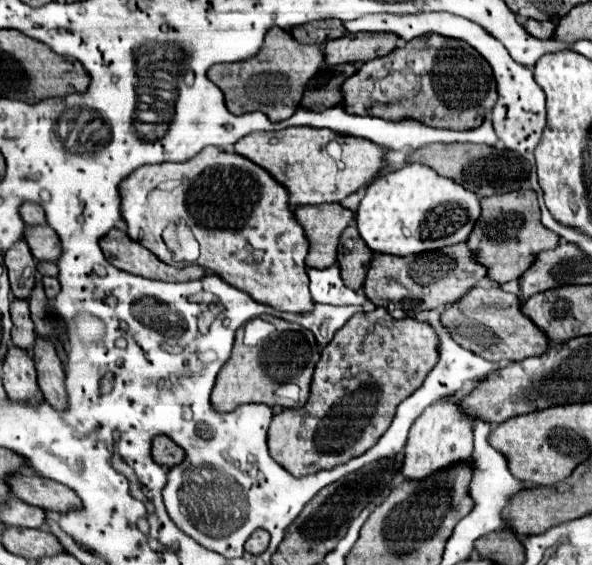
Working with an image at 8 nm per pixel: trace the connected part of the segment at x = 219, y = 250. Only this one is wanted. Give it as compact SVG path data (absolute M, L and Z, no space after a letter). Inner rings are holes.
M205 147L199 155L193 159L187 159L183 163L159 163L159 165L143 165L135 169L123 183L121 183L121 213L127 223L127 233L133 235L133 239L139 239L139 233L145 237L139 239L139 243L155 253L161 261L167 265L183 267L183 263L175 261L173 249L167 247L163 241L163 229L169 221L185 219L191 227L195 239L201 245L201 255L195 261L195 265L201 265L217 275L221 275L229 285L249 291L249 295L265 305L281 307L281 311L309 311L313 307L313 299L309 293L309 277L307 277L307 265L305 257L309 253L309 239L303 231L301 223L295 219L291 205L289 205L289 193L287 189L277 181L271 179L271 175L249 161L243 155L237 153L225 153L217 147ZM249 235L255 235L255 247L265 251L265 257L261 263L245 263L247 249L245 243L249 243Z

